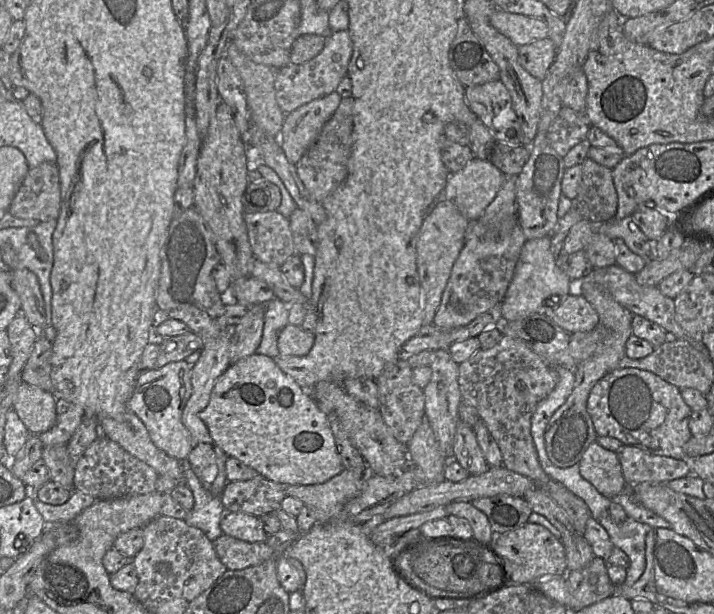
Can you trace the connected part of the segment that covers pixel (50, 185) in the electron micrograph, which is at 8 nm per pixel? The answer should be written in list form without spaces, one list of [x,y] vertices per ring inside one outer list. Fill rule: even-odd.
[[[43,162],[29,171],[8,210],[22,219],[46,222],[57,219],[61,209],[61,188],[57,164]]]

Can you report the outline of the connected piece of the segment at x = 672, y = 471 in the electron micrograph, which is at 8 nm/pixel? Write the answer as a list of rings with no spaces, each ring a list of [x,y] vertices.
[[[622,445],[616,454],[627,485],[666,484],[691,474],[684,460],[649,454],[635,446]]]

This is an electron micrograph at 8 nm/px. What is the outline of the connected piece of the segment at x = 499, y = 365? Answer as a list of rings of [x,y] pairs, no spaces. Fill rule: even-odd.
[[[503,335],[498,344],[490,349],[479,349],[469,359],[459,364],[458,369],[462,400],[476,409],[479,419],[484,422],[498,444],[503,457],[502,466],[532,480],[536,488],[548,494],[566,511],[574,530],[582,535],[587,521],[592,517],[589,507],[562,483],[545,473],[539,462],[537,449],[531,435],[531,419],[538,404],[550,394],[558,382],[557,368],[534,353],[522,340]]]

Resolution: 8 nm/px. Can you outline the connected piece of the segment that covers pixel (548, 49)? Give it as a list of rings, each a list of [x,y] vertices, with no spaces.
[[[550,38],[518,47],[519,62],[533,77],[543,80],[555,60],[557,47]]]

